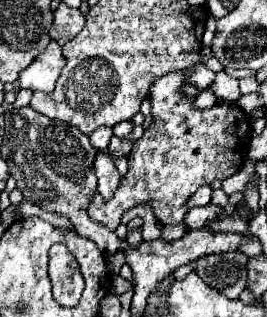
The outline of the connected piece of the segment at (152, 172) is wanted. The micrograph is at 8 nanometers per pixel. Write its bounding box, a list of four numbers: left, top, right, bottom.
[89,65,249,231]

